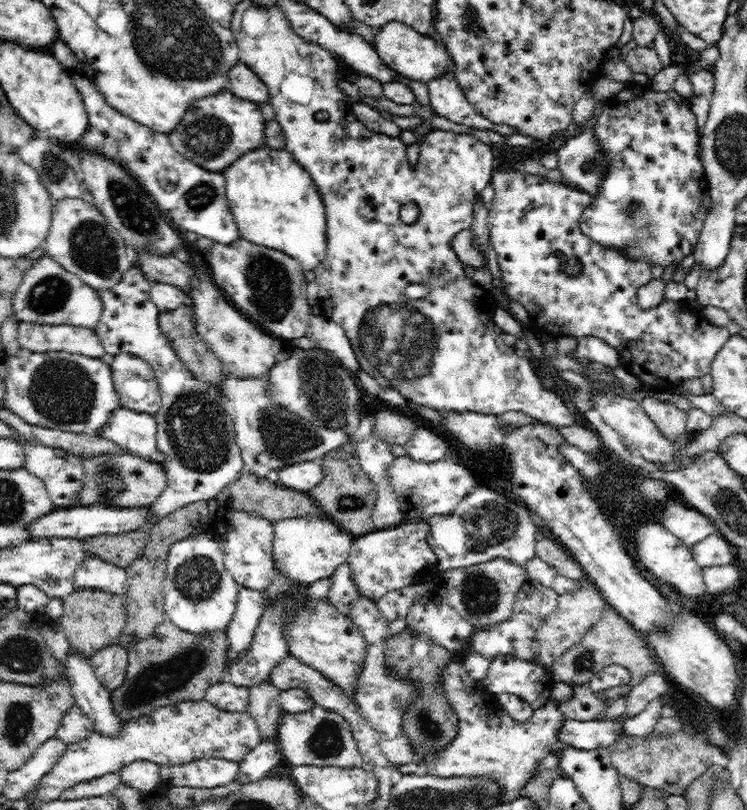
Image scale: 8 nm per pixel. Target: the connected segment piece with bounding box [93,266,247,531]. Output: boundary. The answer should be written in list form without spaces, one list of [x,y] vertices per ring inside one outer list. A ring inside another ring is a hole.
[[[133,266],[126,270],[116,284],[98,291],[103,311],[93,329],[105,353],[113,356],[129,353],[150,363],[162,397],[155,419],[157,450],[164,458],[160,463],[165,472],[165,488],[149,506],[151,511],[141,526],[147,531],[182,506],[214,499],[247,471],[235,441],[233,420],[227,414],[222,395],[216,385],[194,378],[177,358],[167,336],[159,328],[160,310],[152,302],[151,286],[152,282],[142,269]]]

